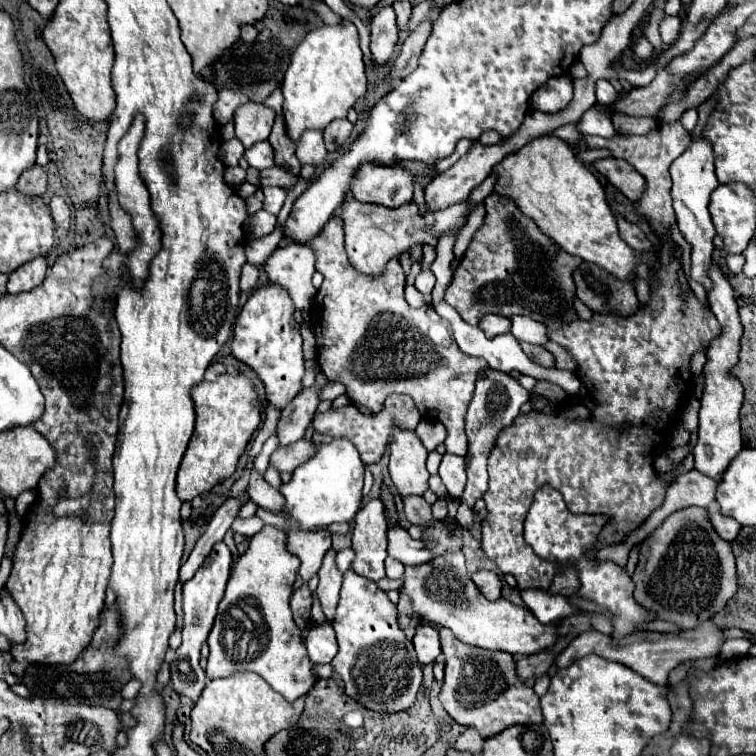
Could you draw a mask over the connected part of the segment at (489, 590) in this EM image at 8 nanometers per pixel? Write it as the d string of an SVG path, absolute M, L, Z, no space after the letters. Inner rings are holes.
M475 571L471 575L471 579L475 581L475 585L479 587L479 591L489 599L489 601L495 601L501 597L501 579L497 577L495 571Z

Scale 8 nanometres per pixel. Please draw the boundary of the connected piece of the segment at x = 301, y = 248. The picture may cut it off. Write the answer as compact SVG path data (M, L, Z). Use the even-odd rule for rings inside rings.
M309 243L277 247L263 263L263 271L267 273L269 281L287 287L295 301L295 309L311 307L317 289L311 285L311 275L315 273L315 255Z

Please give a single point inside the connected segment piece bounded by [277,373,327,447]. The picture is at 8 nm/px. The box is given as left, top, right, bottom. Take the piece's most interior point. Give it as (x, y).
(293, 423)

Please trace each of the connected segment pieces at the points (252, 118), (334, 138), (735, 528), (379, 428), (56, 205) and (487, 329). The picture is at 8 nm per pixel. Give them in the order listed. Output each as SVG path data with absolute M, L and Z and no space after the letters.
M247 101L233 113L233 123L235 123L235 137L245 145L251 147L251 143L265 141L271 133L275 119L275 111L263 103L253 103Z
M335 119L329 127L323 129L323 139L327 151L335 151L337 147L345 145L349 141L349 135L353 131L353 125L347 119Z
M711 511L711 513L709 513L709 519L711 519L711 525L715 525L717 535L719 535L721 539L725 539L725 541L733 541L733 539L737 537L739 529L741 529L741 525L739 525L735 519L725 517L725 515L721 515L719 511Z
M399 395L397 399L391 399L391 403L385 405L385 409L381 413L377 413L375 417L367 417L367 415L359 413L353 405L345 405L345 407L339 407L339 409L329 409L327 413L315 415L313 429L319 431L319 433L325 433L329 437L345 437L345 439L349 439L357 447L357 451L361 455L361 461L365 465L371 465L371 463L381 461L381 457L385 453L385 447L389 443L389 437L391 437L395 427L399 427L399 429L415 429L419 421L421 421L421 413L417 411L411 397Z
M53 197L49 207L51 207L51 217L53 217L55 225L67 231L69 223L71 223L71 211L69 211L69 205L65 203L65 199L63 197Z
M485 315L479 322L479 327L483 330L483 333L493 339L495 335L503 335L503 333L509 333L511 329L511 319L503 317L503 315Z

